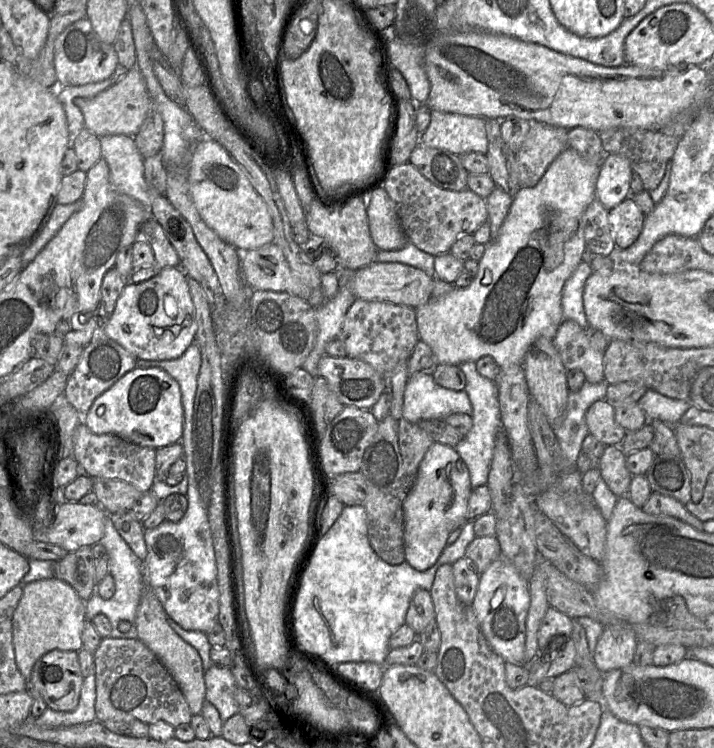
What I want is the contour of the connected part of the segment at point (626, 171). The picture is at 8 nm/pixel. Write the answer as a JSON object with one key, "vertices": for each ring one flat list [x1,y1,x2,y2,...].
{"vertices":[[606,154,596,182,596,198,608,209,630,196,633,170,628,159,619,154]]}

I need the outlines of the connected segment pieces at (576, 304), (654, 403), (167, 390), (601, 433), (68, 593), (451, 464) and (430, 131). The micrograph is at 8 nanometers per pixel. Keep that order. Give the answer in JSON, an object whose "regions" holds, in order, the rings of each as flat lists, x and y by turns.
{"regions":[[[582,261,566,281,562,291,564,319,573,320,584,329,589,323,584,309,583,294,586,280,592,271,590,262]],[[648,389,638,400,648,420,661,420,669,425,675,425,690,407,687,400,673,399]],[[158,367,134,368,95,399,82,423,96,434,113,434,140,446,159,449,181,441,183,405,179,383]],[[607,400,594,402,586,411,589,433,607,446,620,446,627,432,614,417,614,406]],[[51,577,24,585,12,618,15,660,23,677,28,681,34,664,52,650,80,651,85,622,85,602,65,581]],[[434,442,420,462,415,483,403,504,405,561,415,570,431,568,449,535,466,523,471,491,468,469,455,448]],[[432,110,430,124,420,135,419,145,456,155,469,152,486,155,488,138,485,125,486,120,482,117]]]}

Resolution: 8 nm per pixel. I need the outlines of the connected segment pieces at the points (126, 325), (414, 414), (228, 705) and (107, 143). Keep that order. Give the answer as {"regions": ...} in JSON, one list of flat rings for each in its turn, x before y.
{"regions":[[[165,267,147,281,128,283,116,302,104,335,137,359,159,361,181,357,194,341,197,331,187,278,180,267]],[[413,375,409,377,404,391,403,416,413,423,422,420,445,419,452,413,472,414,472,407,467,393,464,390,454,391,438,385,432,375]],[[212,666,204,673,205,700,218,710,222,724,239,713,239,706,234,698,236,680,230,668]],[[126,135,100,137,101,156,110,171,115,190,128,195,150,209,152,190,144,177,144,158,134,139]]]}

